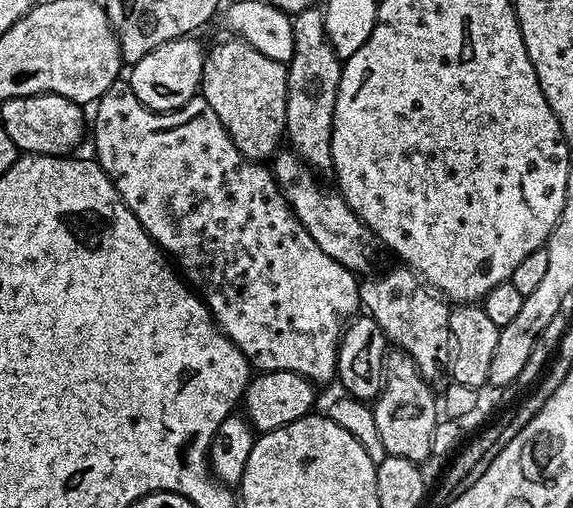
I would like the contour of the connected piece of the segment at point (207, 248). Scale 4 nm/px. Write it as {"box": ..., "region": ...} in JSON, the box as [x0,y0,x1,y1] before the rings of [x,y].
{"box":[92,80,360,384],"region":[[[119,80],[112,84],[112,88],[108,88],[108,92],[104,92],[104,96],[98,98],[93,110],[92,138],[94,134],[95,154],[93,157],[118,189],[124,204],[136,216],[136,220],[140,220],[150,239],[173,259],[177,269],[184,275],[185,281],[197,291],[206,307],[210,309],[223,334],[231,338],[236,348],[240,348],[240,352],[244,352],[251,367],[258,372],[267,370],[296,372],[315,384],[330,381],[333,383],[338,372],[338,345],[342,342],[342,331],[345,330],[346,323],[360,310],[360,282],[355,271],[344,268],[344,264],[332,260],[332,256],[328,256],[328,252],[323,252],[320,244],[316,244],[316,240],[308,236],[304,224],[294,215],[294,209],[282,195],[273,169],[261,161],[245,158],[239,152],[236,144],[228,136],[224,124],[220,124],[220,116],[212,112],[212,104],[208,104],[208,100],[201,96],[195,96],[192,100],[188,100],[188,104],[175,110],[149,110],[138,99],[136,92],[132,92],[129,81]]]}

